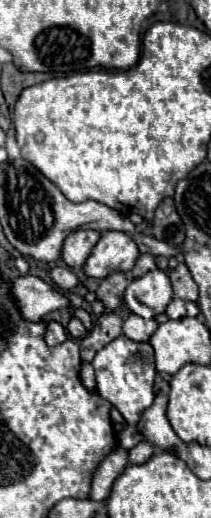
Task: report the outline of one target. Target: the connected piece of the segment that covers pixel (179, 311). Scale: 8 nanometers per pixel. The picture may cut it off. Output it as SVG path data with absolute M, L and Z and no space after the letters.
M172 299L168 309L166 309L166 315L170 319L180 319L180 317L186 317L186 307L184 307L184 301L182 299Z

